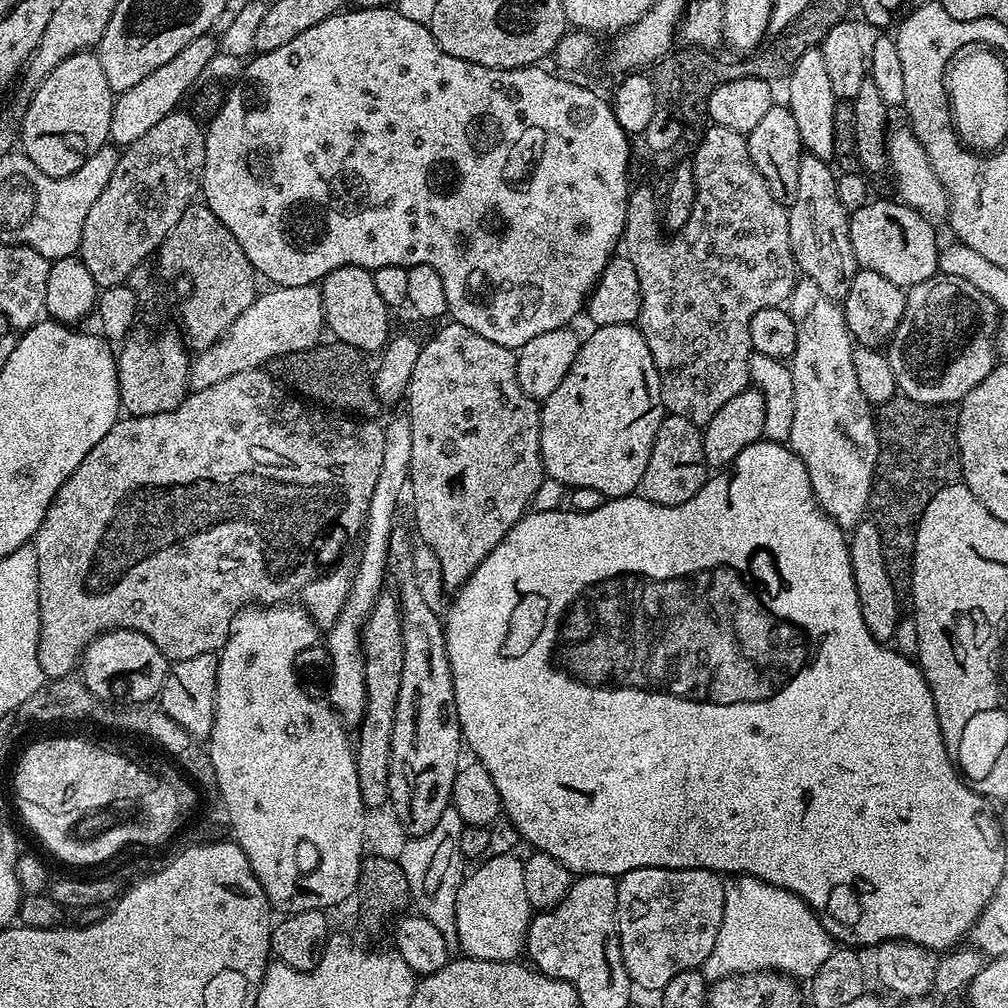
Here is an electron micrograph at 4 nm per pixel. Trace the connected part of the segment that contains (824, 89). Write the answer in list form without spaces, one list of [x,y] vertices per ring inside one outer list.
[[[819,47],[808,49],[806,54],[802,54],[793,72],[788,75],[786,85],[788,85],[786,106],[790,114],[794,114],[794,122],[798,125],[803,151],[814,158],[831,161],[836,156],[834,122],[838,111],[838,101],[830,86],[830,77],[826,75],[826,62],[822,62]]]

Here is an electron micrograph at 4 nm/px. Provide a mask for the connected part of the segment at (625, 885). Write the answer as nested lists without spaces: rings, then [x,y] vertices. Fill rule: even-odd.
[[[639,868],[630,870],[616,881],[616,933],[620,936],[620,949],[628,976],[637,989],[645,988],[652,994],[682,970],[700,968],[710,958],[724,913],[724,889],[721,873],[705,868]]]

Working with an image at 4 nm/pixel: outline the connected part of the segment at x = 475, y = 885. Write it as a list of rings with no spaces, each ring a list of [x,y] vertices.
[[[516,854],[506,856],[488,856],[483,862],[464,877],[464,884],[458,890],[456,903],[456,938],[459,947],[464,947],[463,955],[474,960],[510,960],[525,951],[528,935],[528,922],[534,915],[532,903],[526,898],[526,878],[524,860]]]

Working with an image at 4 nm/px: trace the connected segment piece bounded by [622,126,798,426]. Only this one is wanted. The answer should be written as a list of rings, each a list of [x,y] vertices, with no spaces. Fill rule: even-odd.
[[[726,126],[715,127],[715,131],[708,132],[708,137],[702,138],[696,145],[690,163],[692,173],[696,176],[696,197],[686,226],[682,226],[679,232],[669,235],[667,237],[669,240],[664,240],[665,233],[658,223],[658,196],[655,196],[648,188],[640,188],[637,192],[635,189],[628,193],[628,213],[626,214],[622,240],[625,245],[628,243],[626,255],[630,258],[630,262],[634,262],[634,270],[638,270],[638,286],[640,287],[638,327],[642,338],[646,338],[646,346],[650,346],[650,358],[654,358],[654,366],[658,370],[660,400],[671,415],[690,418],[690,422],[703,426],[710,422],[710,418],[714,418],[714,414],[718,414],[718,410],[722,410],[722,406],[726,406],[726,402],[730,402],[730,398],[734,398],[734,394],[742,394],[745,388],[749,387],[748,361],[754,356],[750,342],[750,318],[754,318],[754,314],[758,314],[758,310],[778,308],[787,301],[796,285],[798,269],[790,246],[788,208],[778,203],[770,194],[762,174],[758,174],[758,170],[750,158],[747,141],[741,136],[741,133],[730,130]]]

